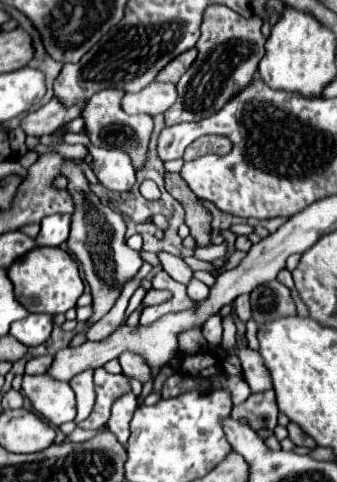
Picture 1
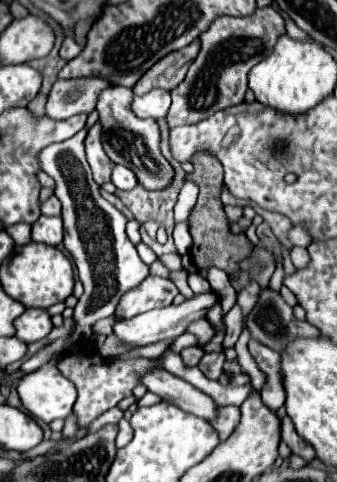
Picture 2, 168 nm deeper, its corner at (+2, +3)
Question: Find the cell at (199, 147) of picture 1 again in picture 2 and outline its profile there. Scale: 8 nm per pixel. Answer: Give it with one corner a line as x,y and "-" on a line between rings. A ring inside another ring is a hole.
202,150
202,152
196,152
190,162
194,166
194,172
186,174
186,182
194,182
200,188
198,202
190,214
190,220
188,220
188,228
190,228
190,234
194,240
194,244
190,248
190,258
202,276
206,276
206,268
210,268
210,266
222,268
224,272
228,272
232,276
238,270
238,262
250,254
252,244
248,242
246,234
232,234
228,230
226,214
224,214
224,208
220,202
220,190
222,190
220,160
212,152

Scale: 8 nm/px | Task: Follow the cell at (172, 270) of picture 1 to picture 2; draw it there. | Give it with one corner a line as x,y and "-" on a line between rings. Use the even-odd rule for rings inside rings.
172,270
170,272
170,280
178,286
178,290
180,290
180,294
184,294
186,298
190,298
194,292
190,290
190,286
188,286
188,272
186,270

